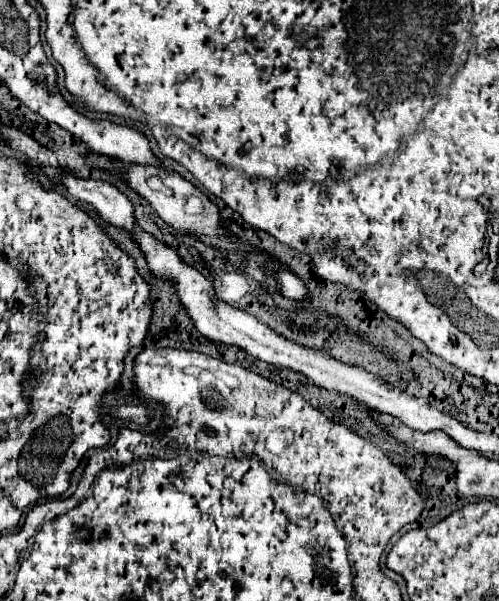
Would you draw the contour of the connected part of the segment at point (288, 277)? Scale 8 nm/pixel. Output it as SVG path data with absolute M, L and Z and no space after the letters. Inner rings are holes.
M281 270L275 278L281 284L283 296L293 298L293 300L307 300L309 298L309 290L307 290L305 282L301 278L297 278L297 274L293 274L291 270Z

